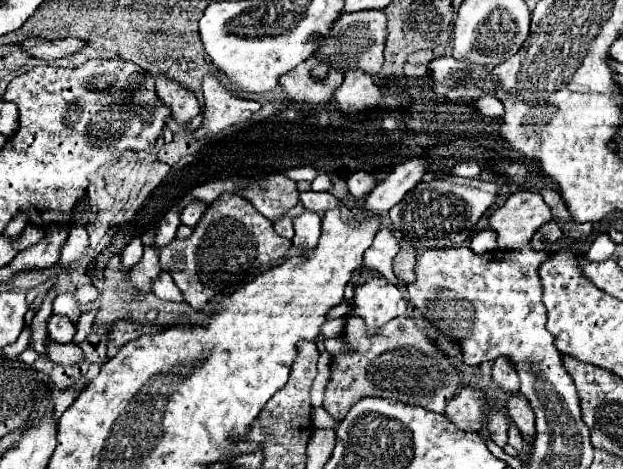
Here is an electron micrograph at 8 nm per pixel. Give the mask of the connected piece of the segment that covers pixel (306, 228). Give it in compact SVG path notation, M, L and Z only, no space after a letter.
M305 210L297 218L293 218L293 228L295 228L295 238L293 246L299 250L311 250L319 242L321 234L321 216L315 212Z

